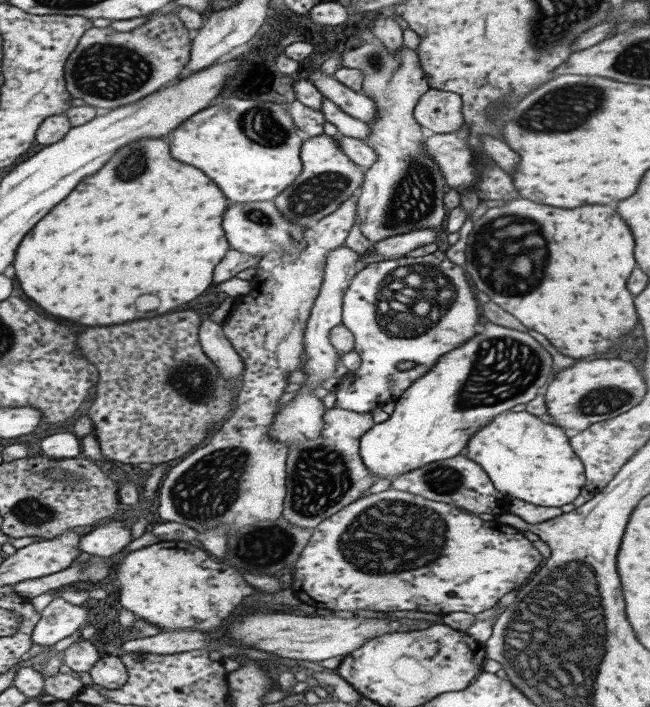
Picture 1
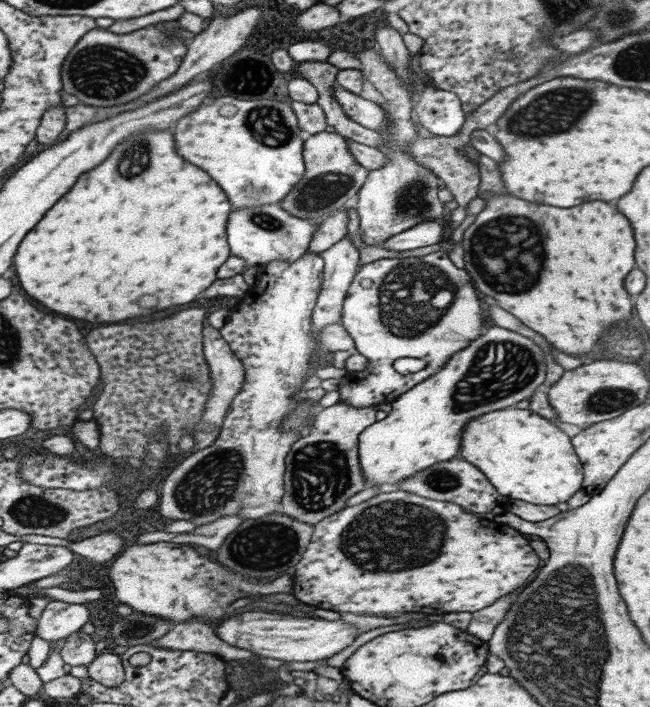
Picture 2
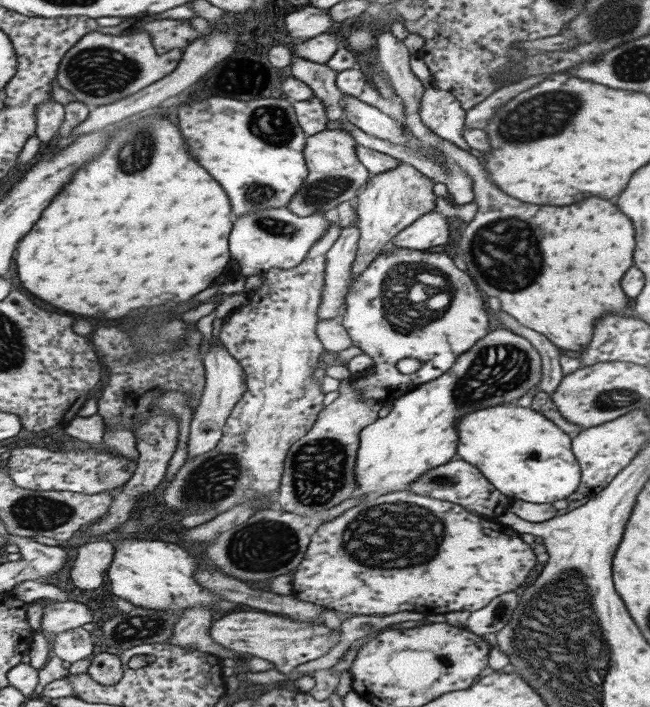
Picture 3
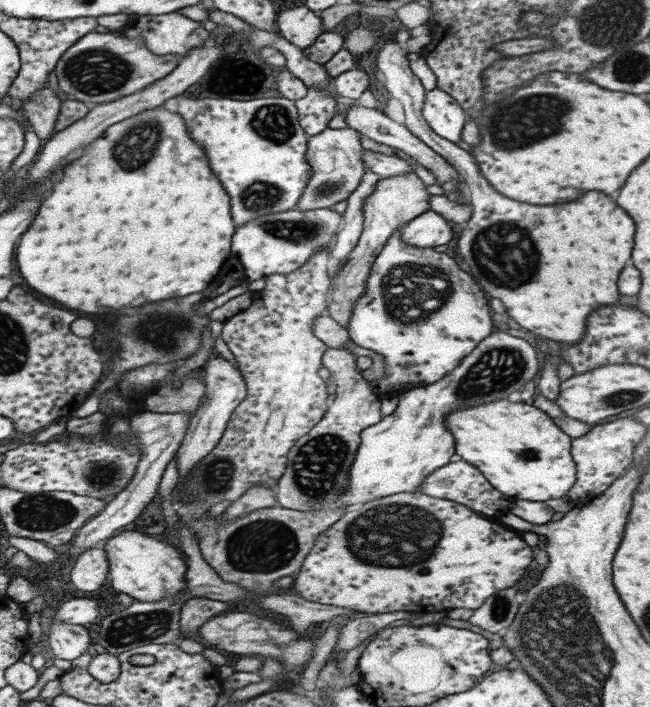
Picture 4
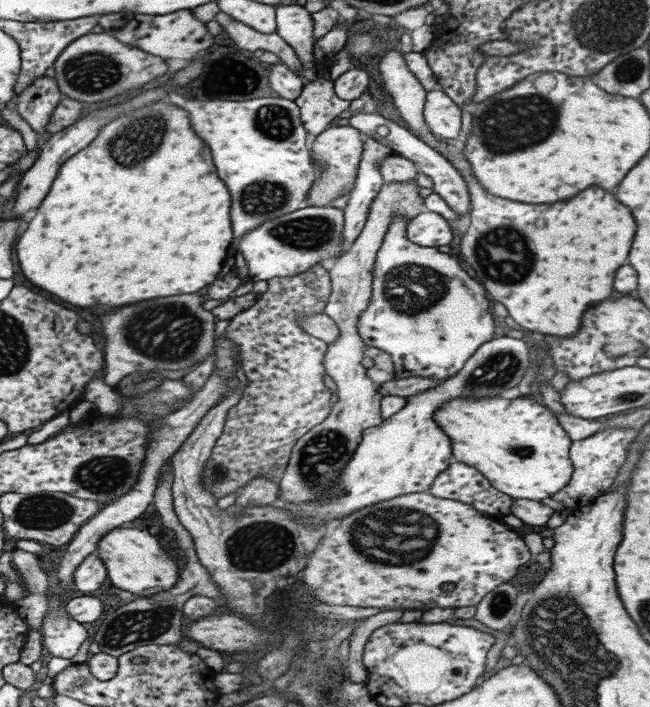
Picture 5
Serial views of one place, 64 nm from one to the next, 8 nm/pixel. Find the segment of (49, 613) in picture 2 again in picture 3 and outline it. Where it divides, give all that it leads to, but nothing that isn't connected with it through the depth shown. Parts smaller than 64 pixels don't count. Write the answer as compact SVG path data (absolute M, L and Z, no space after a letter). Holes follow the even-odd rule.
M54 602L45 606L41 621L41 633L44 636L58 636L62 632L80 628L92 622L93 612L80 602Z

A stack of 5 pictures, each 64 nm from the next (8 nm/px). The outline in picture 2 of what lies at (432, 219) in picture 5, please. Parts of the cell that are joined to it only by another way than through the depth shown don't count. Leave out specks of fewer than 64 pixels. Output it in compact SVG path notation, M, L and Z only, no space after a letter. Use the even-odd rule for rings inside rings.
M438 218L426 220L416 224L416 226L412 226L412 228L408 228L405 232L388 238L383 243L383 246L386 247L386 250L394 250L394 252L404 252L404 250L432 246L442 241L443 229L444 226L438 222Z

